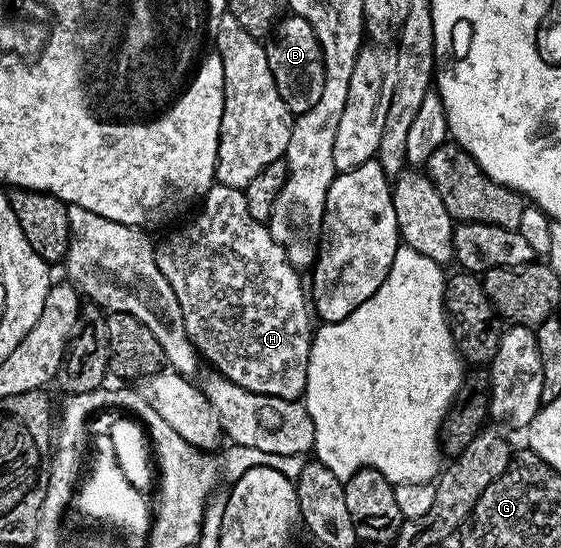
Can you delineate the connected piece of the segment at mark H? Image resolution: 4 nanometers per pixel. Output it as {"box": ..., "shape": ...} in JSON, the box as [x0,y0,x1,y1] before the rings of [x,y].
{"box":[153,183,314,401],"shape":[[[214,183],[205,192],[200,209],[201,214],[190,225],[185,225],[182,229],[167,234],[161,242],[158,240],[153,251],[159,271],[163,271],[163,279],[167,279],[167,283],[171,283],[171,291],[175,291],[175,299],[179,299],[179,307],[183,311],[183,323],[187,327],[187,335],[191,339],[191,343],[197,348],[197,352],[203,358],[204,364],[206,361],[207,364],[213,365],[209,367],[229,379],[231,383],[235,383],[247,391],[255,391],[272,397],[282,397],[288,401],[298,400],[305,392],[307,363],[309,362],[309,352],[311,351],[314,335],[311,325],[309,329],[311,309],[307,304],[306,286],[305,289],[301,286],[302,274],[293,268],[293,264],[287,259],[283,247],[279,243],[275,243],[275,239],[269,234],[268,224],[263,221],[256,221],[251,215],[251,211],[247,211],[247,199],[242,190],[230,185]]]}

